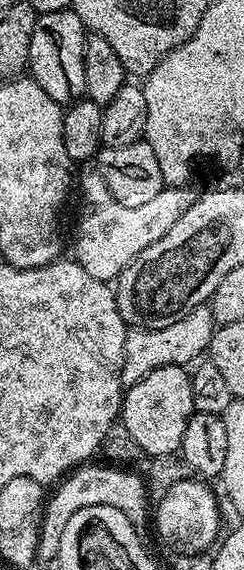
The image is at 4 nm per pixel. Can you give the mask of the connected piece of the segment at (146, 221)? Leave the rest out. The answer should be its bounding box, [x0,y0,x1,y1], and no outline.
[75,171,195,283]

